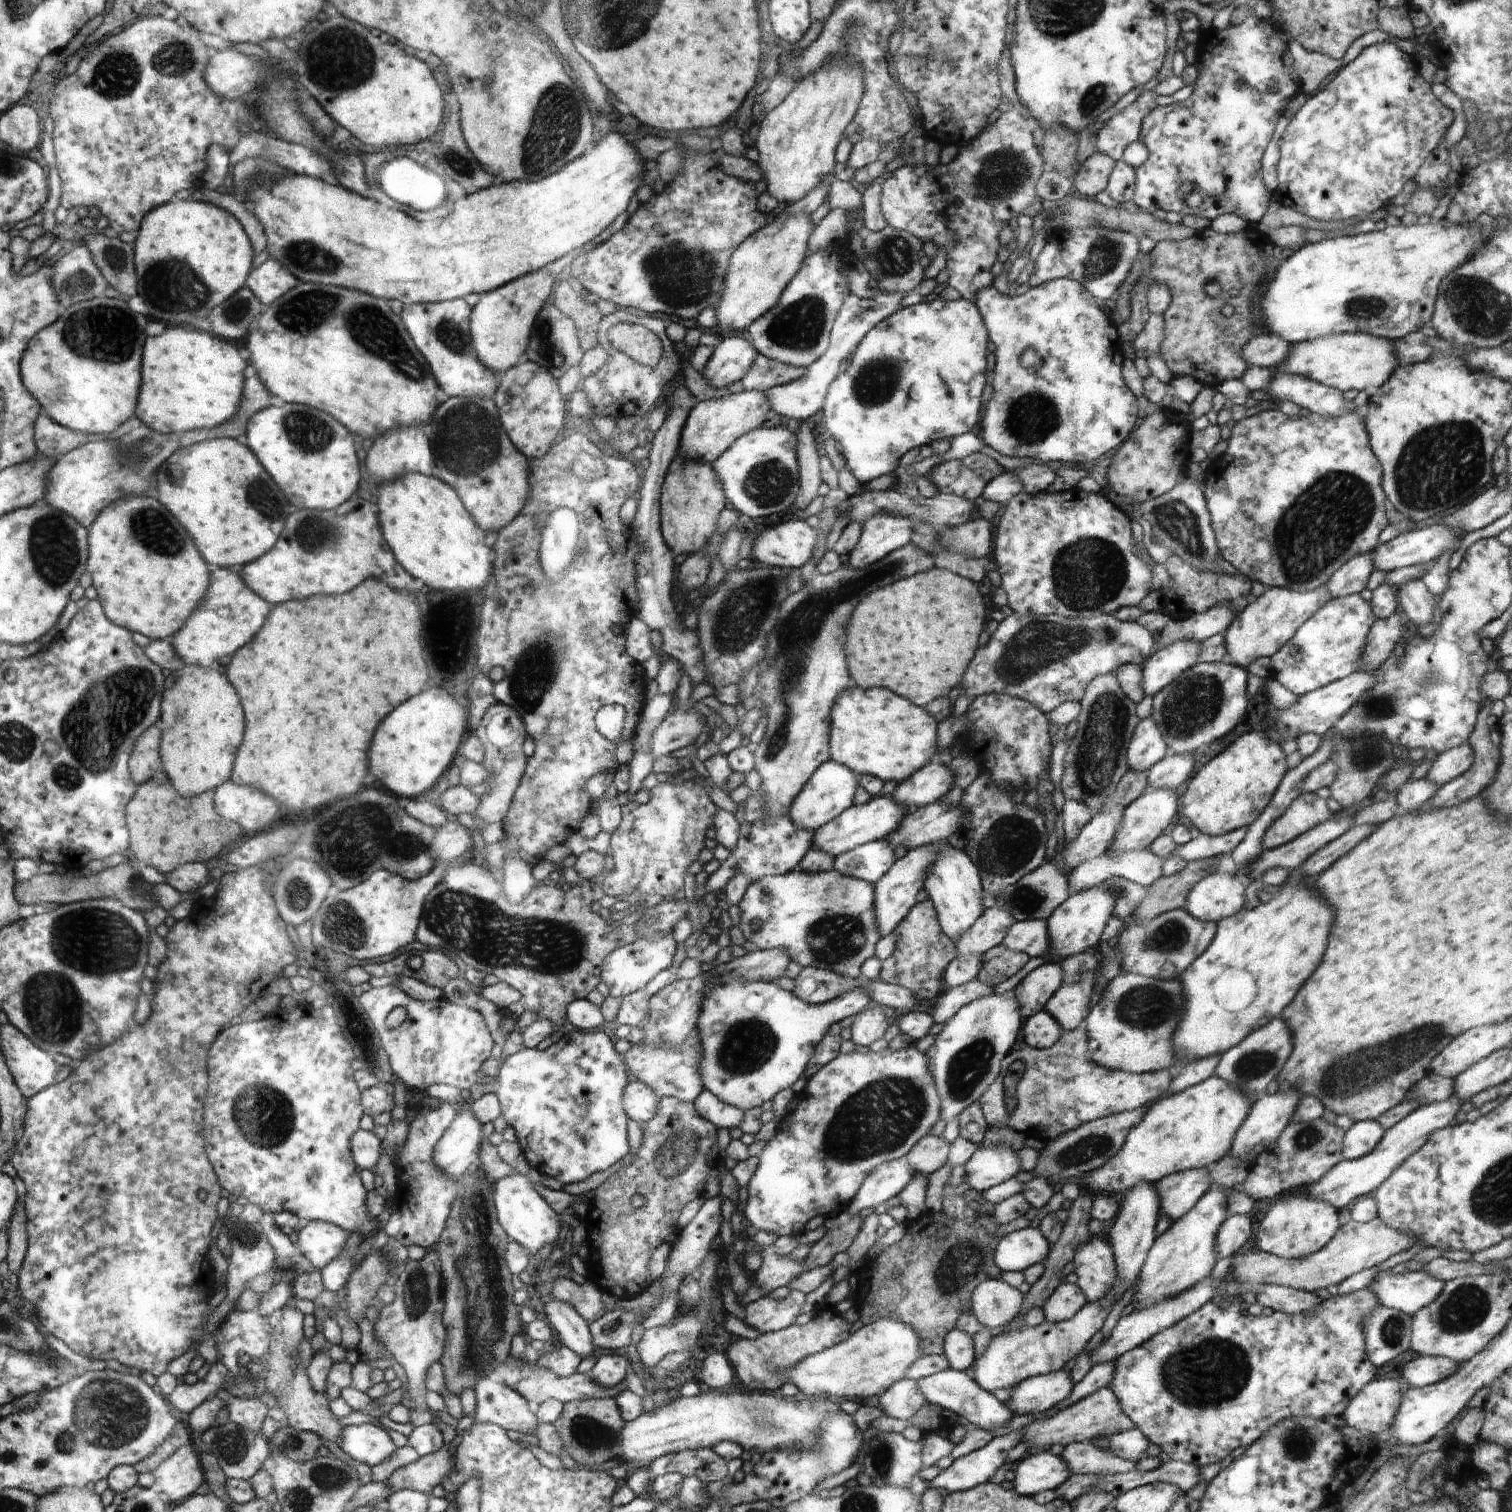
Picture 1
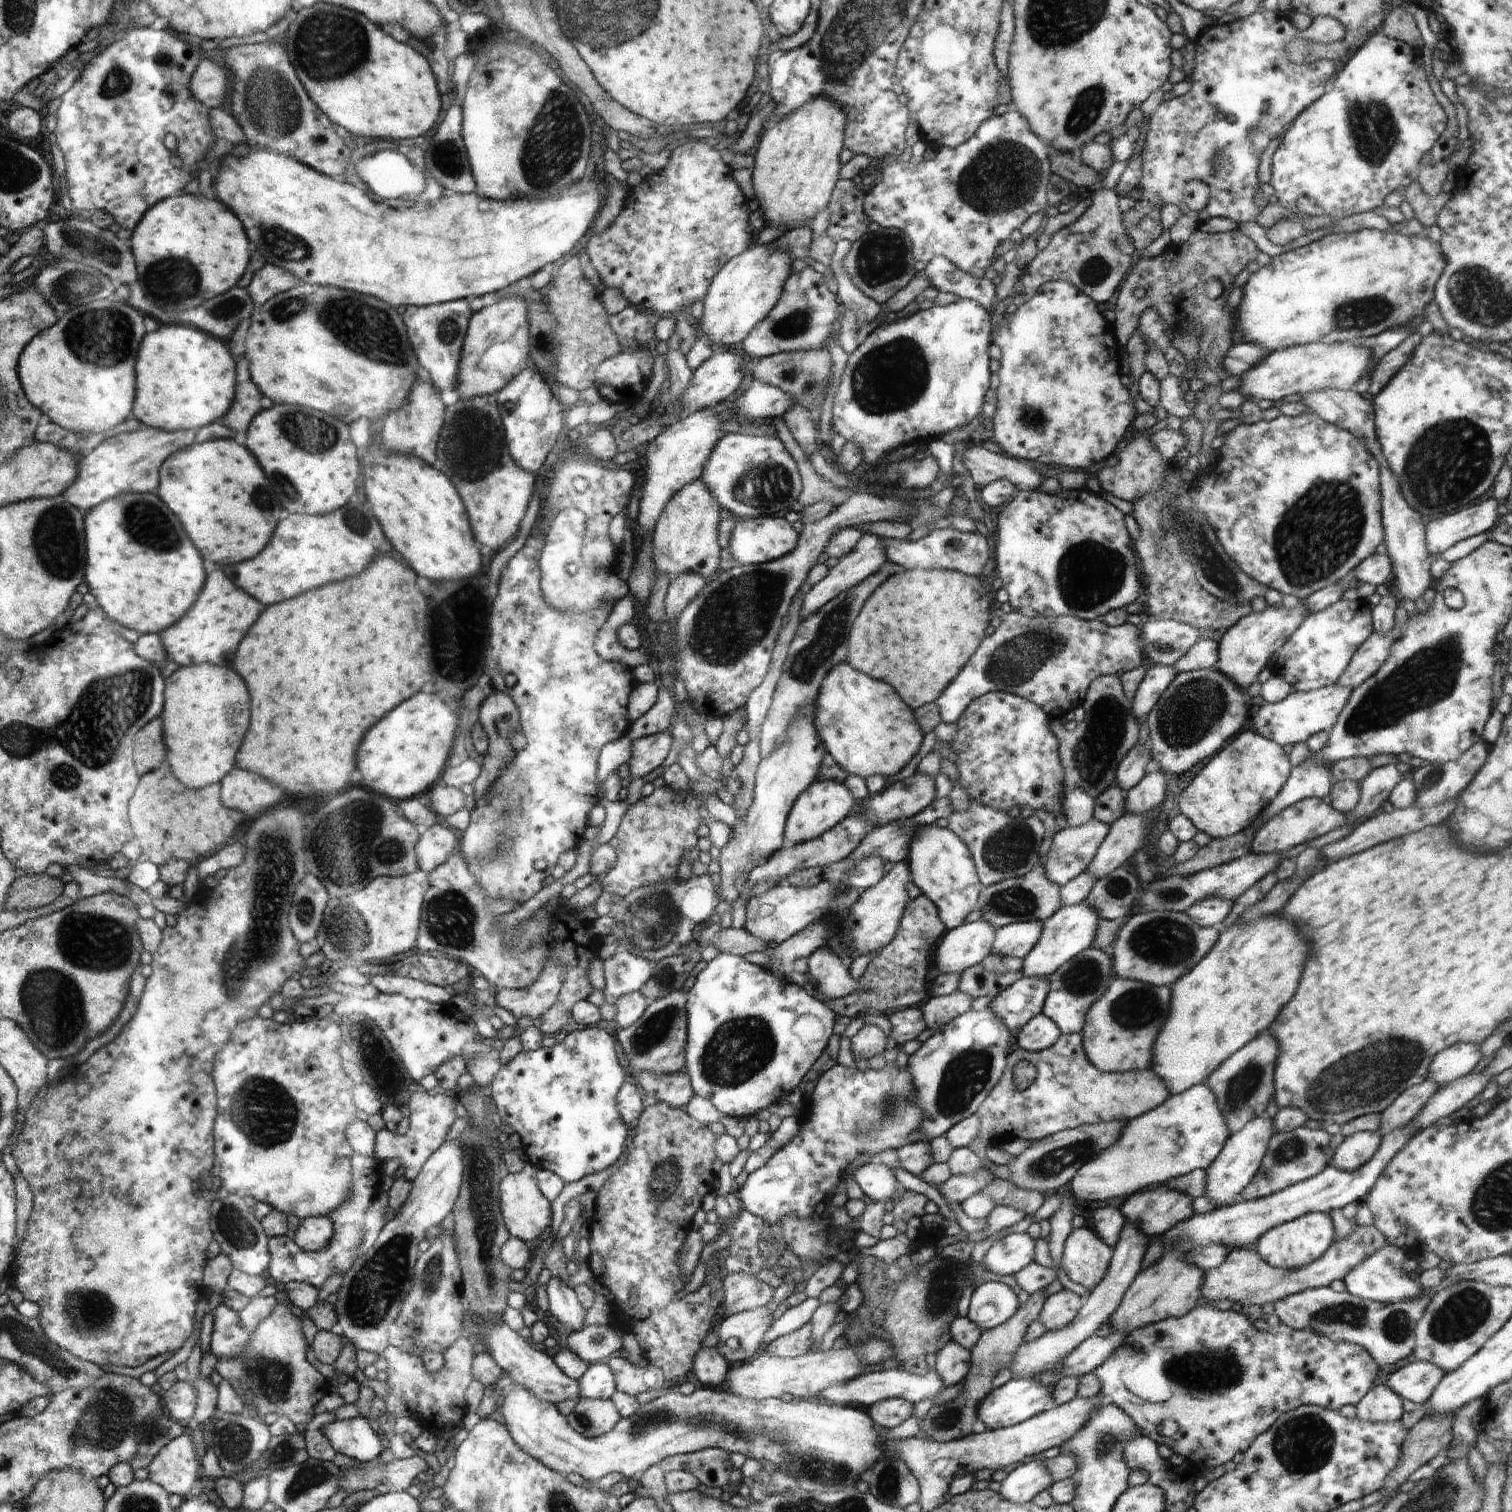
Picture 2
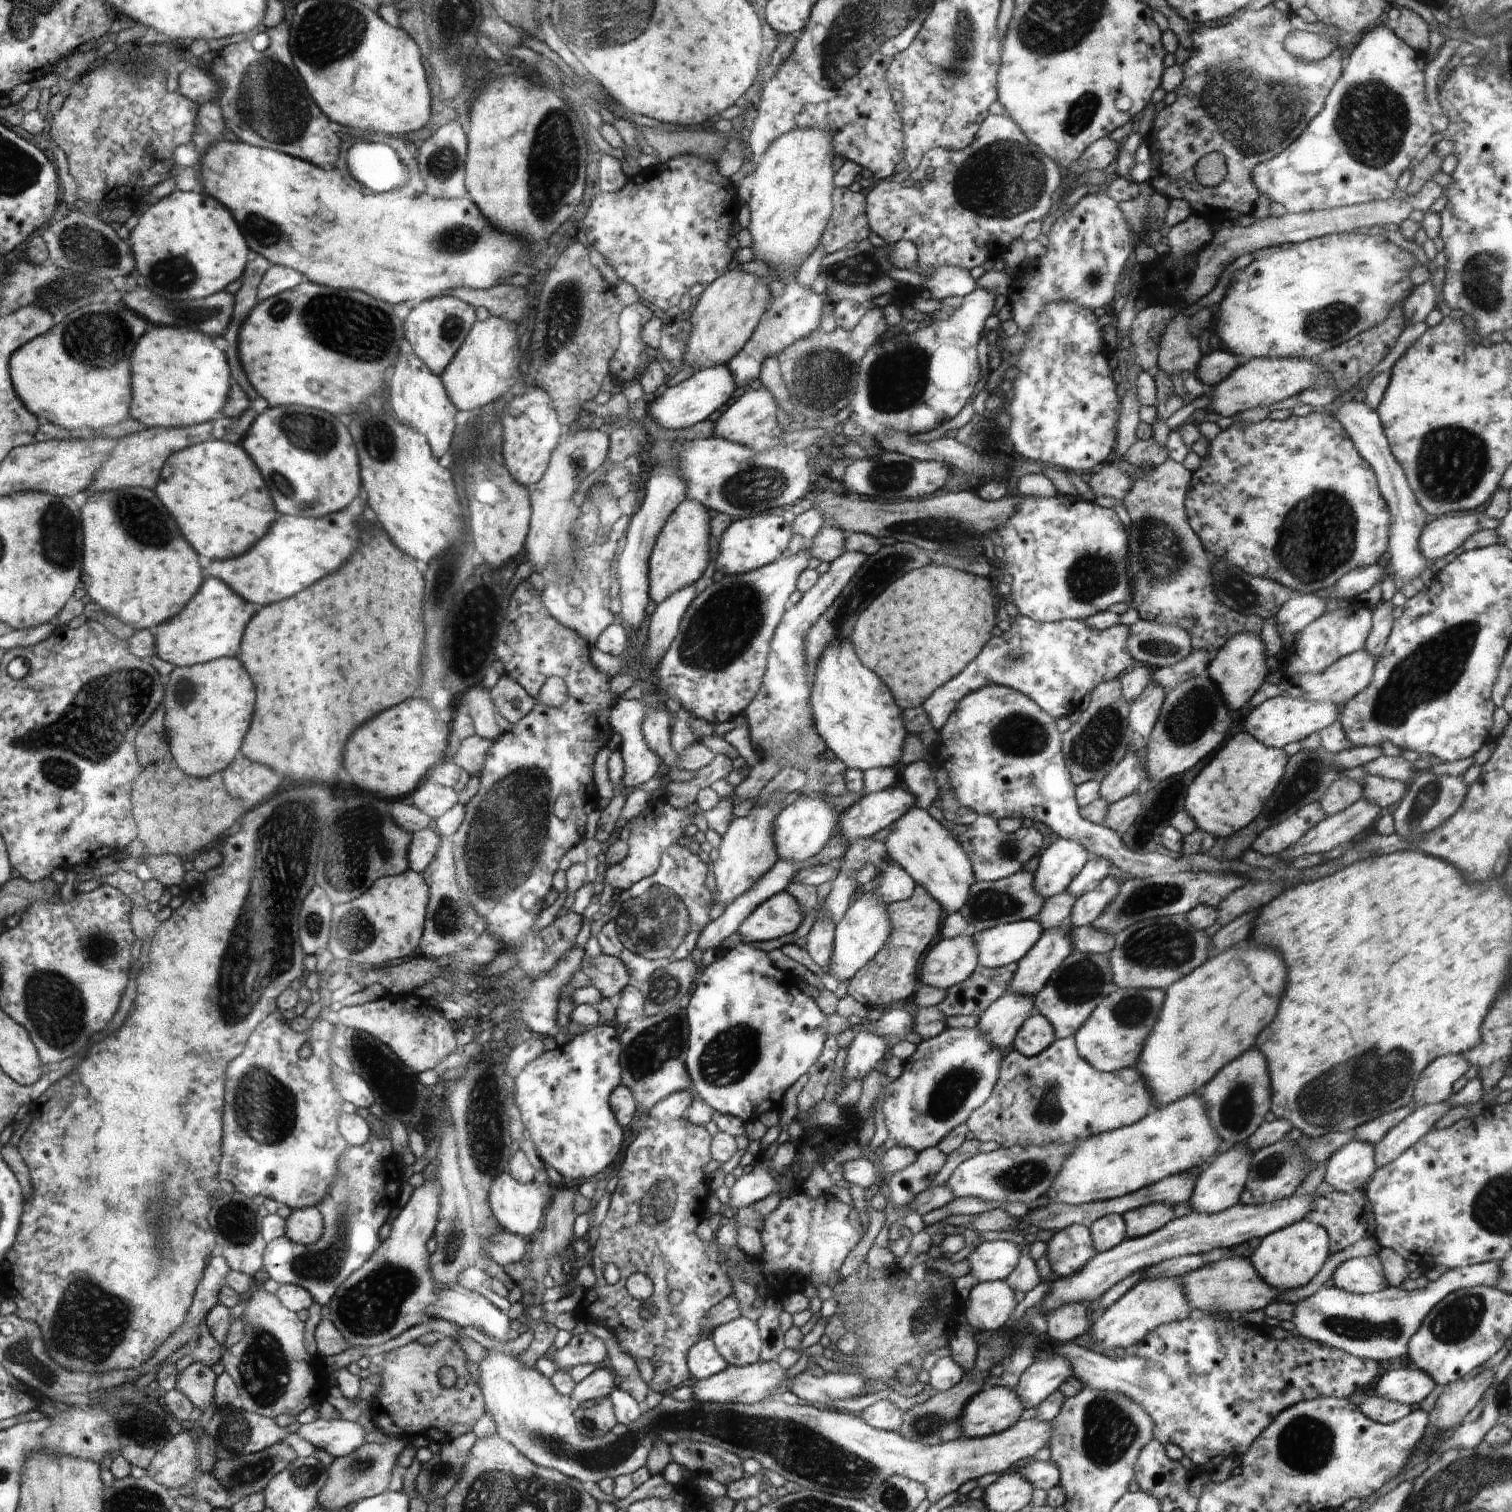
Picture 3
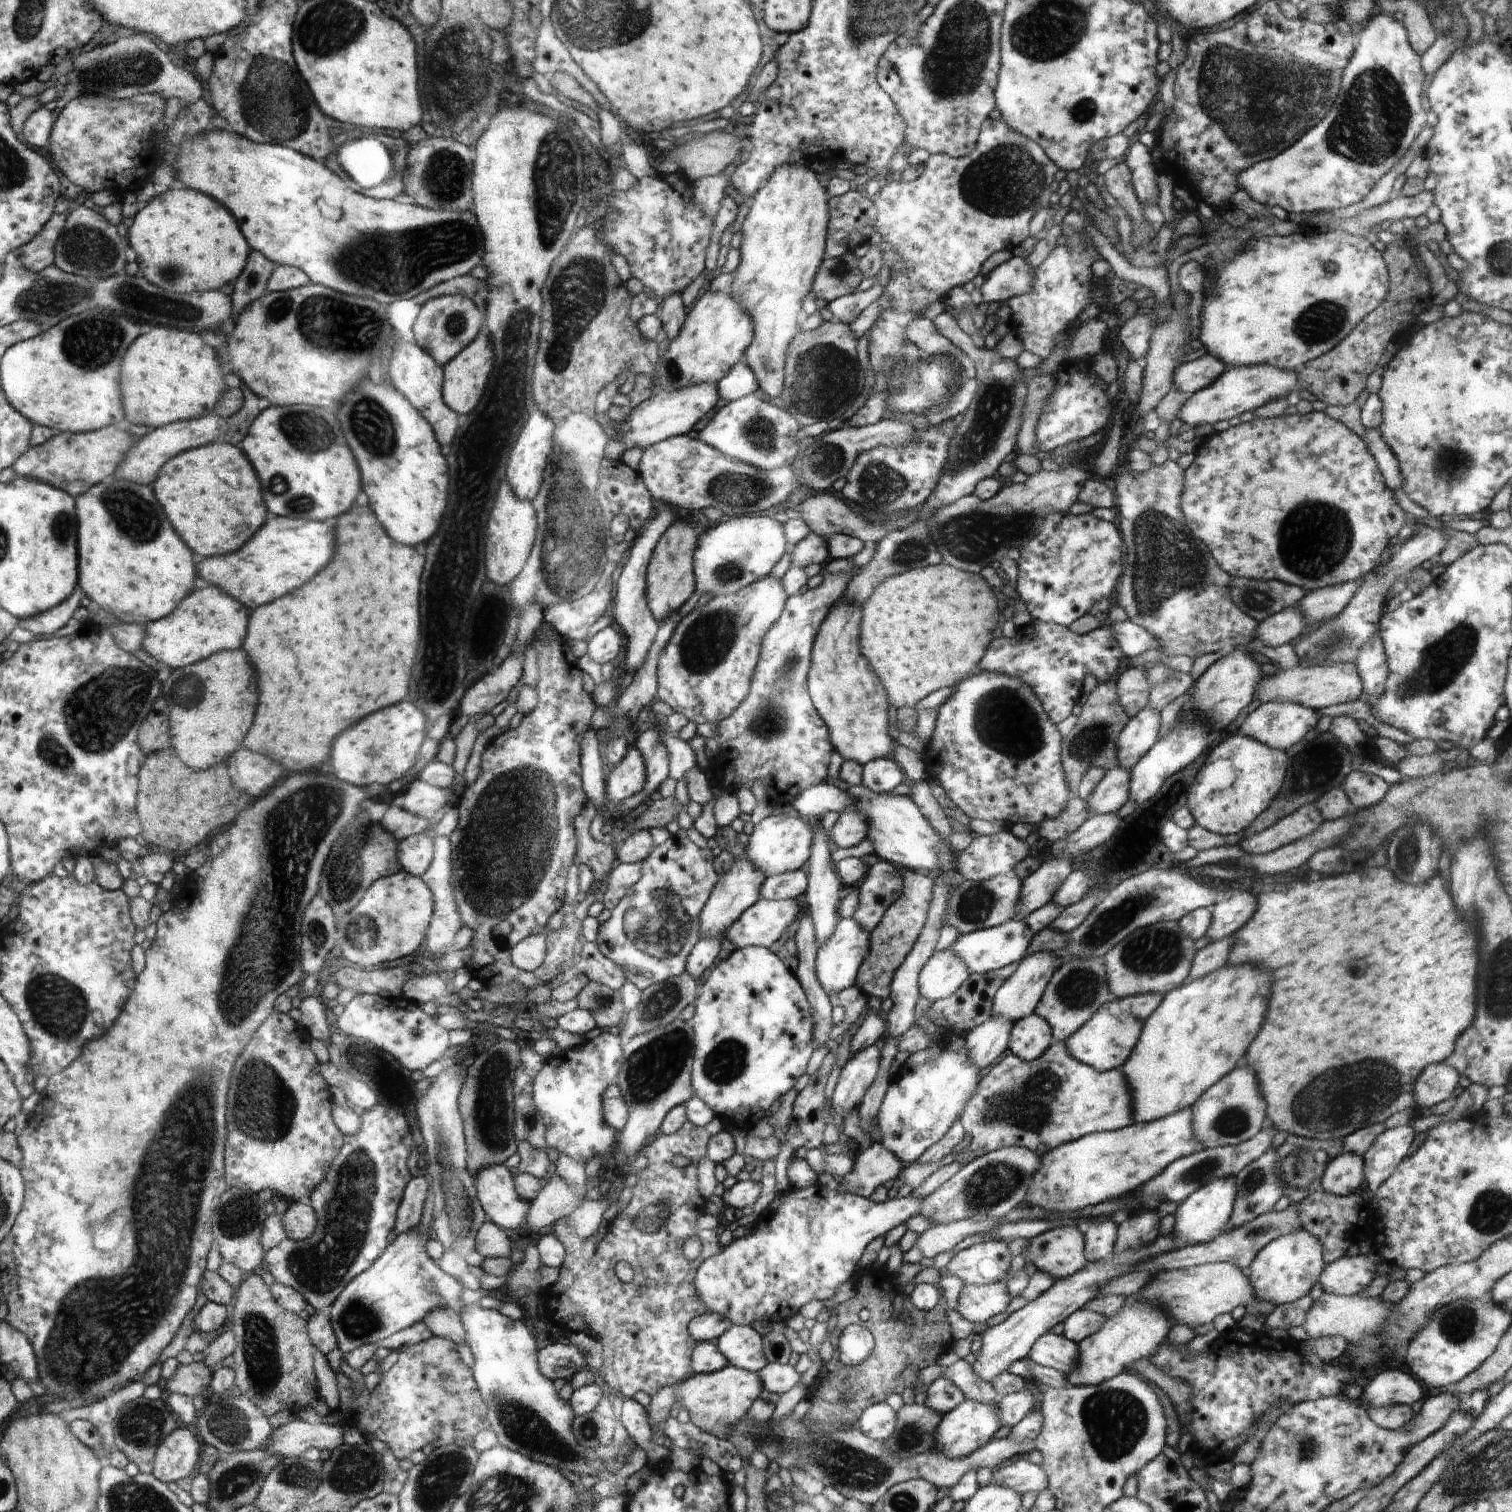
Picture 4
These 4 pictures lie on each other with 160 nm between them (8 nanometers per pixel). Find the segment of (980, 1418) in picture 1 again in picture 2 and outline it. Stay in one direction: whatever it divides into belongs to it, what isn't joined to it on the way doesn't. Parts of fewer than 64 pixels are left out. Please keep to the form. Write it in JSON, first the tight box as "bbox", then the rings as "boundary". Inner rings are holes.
{"bbox":[818,1368,944,1409],"boundary":[[[902,1368],[896,1370],[882,1370],[882,1372],[865,1372],[863,1371],[854,1378],[846,1382],[838,1382],[822,1390],[818,1396],[826,1398],[828,1402],[837,1406],[850,1406],[867,1409],[874,1404],[887,1400],[888,1398],[904,1398],[910,1400],[914,1405],[926,1398],[936,1398],[942,1392],[944,1384],[940,1380],[942,1376],[936,1372],[926,1372],[926,1374],[913,1374]]]}

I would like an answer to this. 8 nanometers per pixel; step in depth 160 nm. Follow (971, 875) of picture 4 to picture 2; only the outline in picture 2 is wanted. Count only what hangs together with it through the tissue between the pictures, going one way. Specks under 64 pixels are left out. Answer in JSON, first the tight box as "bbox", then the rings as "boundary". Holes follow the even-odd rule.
{"bbox":[947,798,1045,887],"boundary":[[[968,798],[968,810],[954,810],[947,820],[947,828],[968,848],[978,879],[984,887],[1025,876],[1038,865],[1045,828],[1035,814],[1028,818],[1021,815],[1013,818],[1008,812],[996,811],[974,798]]]}

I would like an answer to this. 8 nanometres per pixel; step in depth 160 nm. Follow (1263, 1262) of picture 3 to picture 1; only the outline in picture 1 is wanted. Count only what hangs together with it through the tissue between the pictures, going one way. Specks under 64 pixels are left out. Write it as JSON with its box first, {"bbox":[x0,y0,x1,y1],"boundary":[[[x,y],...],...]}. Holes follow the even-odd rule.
{"bbox":[1253,1193,1340,1258],"boundary":[[[1294,1193],[1290,1198],[1284,1197],[1283,1200],[1269,1206],[1258,1220],[1258,1230],[1253,1238],[1260,1251],[1283,1258],[1304,1258],[1324,1248],[1340,1228],[1339,1210],[1330,1202],[1306,1194],[1294,1196]]]}

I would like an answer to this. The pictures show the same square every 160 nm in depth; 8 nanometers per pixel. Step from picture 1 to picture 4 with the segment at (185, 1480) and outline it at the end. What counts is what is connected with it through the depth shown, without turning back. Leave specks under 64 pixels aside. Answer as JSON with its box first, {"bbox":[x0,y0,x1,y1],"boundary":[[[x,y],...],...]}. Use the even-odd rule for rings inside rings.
{"bbox":[152,1427,200,1483],"boundary":[[[176,1427],[158,1445],[152,1474],[162,1482],[176,1483],[186,1478],[198,1460],[200,1444],[188,1428]]]}

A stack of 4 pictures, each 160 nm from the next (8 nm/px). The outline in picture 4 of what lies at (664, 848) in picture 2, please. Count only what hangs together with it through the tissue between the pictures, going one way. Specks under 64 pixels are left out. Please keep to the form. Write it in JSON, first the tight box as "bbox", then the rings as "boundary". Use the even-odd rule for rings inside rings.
{"bbox":[602,863,642,908],"boundary":[[[616,863],[610,871],[608,878],[608,886],[606,896],[602,898],[602,902],[606,908],[610,908],[624,897],[626,890],[630,890],[640,880],[642,870],[640,865],[634,863],[619,864]]]}

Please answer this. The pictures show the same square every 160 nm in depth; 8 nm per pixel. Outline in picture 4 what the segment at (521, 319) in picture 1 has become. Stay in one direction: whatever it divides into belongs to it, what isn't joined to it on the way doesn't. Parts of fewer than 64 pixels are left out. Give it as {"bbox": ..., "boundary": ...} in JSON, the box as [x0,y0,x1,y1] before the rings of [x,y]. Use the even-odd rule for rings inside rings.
{"bbox":[443,329,495,416],"boundary":[[[484,329],[444,366],[443,399],[456,414],[466,416],[482,400],[485,386],[494,368],[495,352],[490,334]]]}

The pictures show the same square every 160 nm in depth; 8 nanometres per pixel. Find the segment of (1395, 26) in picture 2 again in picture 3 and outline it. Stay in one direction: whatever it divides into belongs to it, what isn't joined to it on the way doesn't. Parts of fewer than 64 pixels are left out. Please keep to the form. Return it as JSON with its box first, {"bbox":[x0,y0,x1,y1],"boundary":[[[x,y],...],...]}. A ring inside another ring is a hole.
{"bbox":[1394,7,1429,55],"boundary":[[[1398,7],[1400,18],[1394,34],[1404,40],[1415,52],[1425,55],[1429,48],[1429,24],[1416,12],[1408,8]]]}

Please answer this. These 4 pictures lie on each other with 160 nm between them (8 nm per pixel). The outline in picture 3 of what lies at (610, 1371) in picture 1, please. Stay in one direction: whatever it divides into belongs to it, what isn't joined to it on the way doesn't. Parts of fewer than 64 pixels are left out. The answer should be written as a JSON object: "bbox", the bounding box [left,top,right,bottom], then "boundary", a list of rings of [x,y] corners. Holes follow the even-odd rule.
{"bbox":[571,1368,615,1405],"boundary":[[[606,1368],[594,1370],[584,1380],[575,1384],[574,1394],[571,1396],[574,1405],[588,1402],[590,1405],[602,1398],[609,1397],[615,1388],[615,1382]]]}

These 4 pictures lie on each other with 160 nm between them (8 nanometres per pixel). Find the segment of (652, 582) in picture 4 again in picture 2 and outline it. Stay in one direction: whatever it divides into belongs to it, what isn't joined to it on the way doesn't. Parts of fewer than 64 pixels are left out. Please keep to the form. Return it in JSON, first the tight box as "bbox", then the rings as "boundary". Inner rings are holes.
{"bbox":[653,480,720,580],"boundary":[[[694,480],[673,493],[653,529],[654,564],[658,573],[671,579],[682,574],[700,574],[705,580],[716,576],[720,564],[720,546],[716,540],[718,524],[718,502],[702,480]]]}

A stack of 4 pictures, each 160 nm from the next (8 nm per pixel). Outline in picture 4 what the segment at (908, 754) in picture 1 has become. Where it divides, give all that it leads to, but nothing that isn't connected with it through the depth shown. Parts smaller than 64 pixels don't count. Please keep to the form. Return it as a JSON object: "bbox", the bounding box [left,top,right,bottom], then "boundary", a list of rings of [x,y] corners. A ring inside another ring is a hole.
{"bbox":[807,598,896,766],"boundary":[[[844,598],[829,610],[811,650],[807,682],[816,710],[827,723],[837,752],[845,760],[864,766],[874,758],[891,756],[896,742],[888,733],[886,690],[861,653],[861,610],[860,604],[849,603]]]}

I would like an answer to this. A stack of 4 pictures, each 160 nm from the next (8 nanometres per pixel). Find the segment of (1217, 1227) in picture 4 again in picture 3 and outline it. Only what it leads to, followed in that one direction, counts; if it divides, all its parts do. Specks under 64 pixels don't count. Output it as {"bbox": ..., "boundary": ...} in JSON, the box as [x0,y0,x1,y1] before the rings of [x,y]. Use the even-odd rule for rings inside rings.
{"bbox":[1190,1142,1252,1214],"boundary":[[[1246,1142],[1238,1145],[1228,1146],[1228,1150],[1218,1153],[1214,1162],[1206,1163],[1196,1179],[1196,1188],[1190,1198],[1190,1205],[1193,1212],[1214,1214],[1233,1208],[1240,1200],[1240,1196],[1248,1180],[1250,1172],[1250,1160],[1252,1153]]]}

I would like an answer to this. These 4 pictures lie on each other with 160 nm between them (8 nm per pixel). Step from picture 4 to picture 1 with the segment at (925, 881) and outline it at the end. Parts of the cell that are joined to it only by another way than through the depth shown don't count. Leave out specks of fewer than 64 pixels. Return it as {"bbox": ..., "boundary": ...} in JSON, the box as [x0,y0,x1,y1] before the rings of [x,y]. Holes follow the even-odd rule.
{"bbox":[880,899,959,1002],"boundary":[[[926,899],[912,906],[910,912],[894,930],[896,949],[887,960],[884,960],[880,980],[912,990],[918,1000],[932,1002],[945,989],[943,976],[948,964],[959,956],[958,948],[944,932],[942,932],[934,904]]]}

